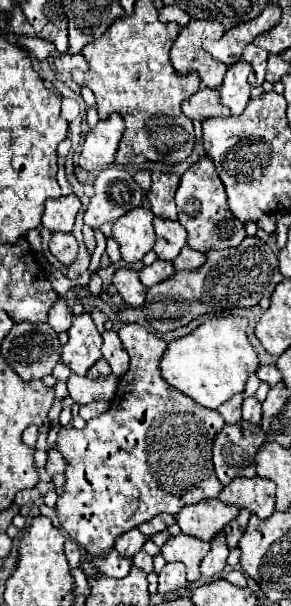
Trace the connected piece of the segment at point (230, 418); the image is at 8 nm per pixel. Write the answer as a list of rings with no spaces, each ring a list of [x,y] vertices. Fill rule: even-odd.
[[[243,393],[233,395],[227,403],[219,405],[217,411],[223,415],[225,423],[237,423],[237,421],[241,421],[241,403],[243,403]]]

